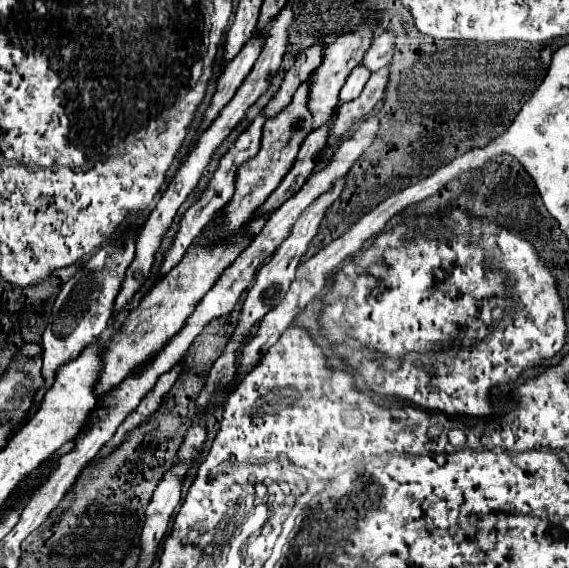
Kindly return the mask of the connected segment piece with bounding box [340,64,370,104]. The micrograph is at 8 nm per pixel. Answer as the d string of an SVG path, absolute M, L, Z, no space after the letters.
M358 64L358 66L350 72L346 84L344 84L342 90L340 90L340 104L348 102L348 100L354 100L354 98L362 92L364 84L368 82L368 78L370 78L370 70L368 70L368 68L362 68L362 64Z

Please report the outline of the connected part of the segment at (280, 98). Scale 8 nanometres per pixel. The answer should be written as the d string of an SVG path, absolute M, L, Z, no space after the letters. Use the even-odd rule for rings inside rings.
M314 44L310 48L304 48L298 56L294 66L286 72L286 78L280 86L280 90L276 92L276 96L268 102L268 106L264 108L264 114L268 118L276 116L284 106L290 104L294 92L298 90L298 86L302 84L302 80L306 80L310 76L310 72L314 72L314 68L318 66L318 60L322 60L322 52L326 50L326 44Z

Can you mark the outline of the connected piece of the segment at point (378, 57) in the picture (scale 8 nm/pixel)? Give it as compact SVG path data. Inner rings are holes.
M382 32L380 36L376 36L370 50L364 54L364 60L362 60L364 66L368 66L372 72L386 66L392 60L396 40L398 40L398 36L394 32Z

